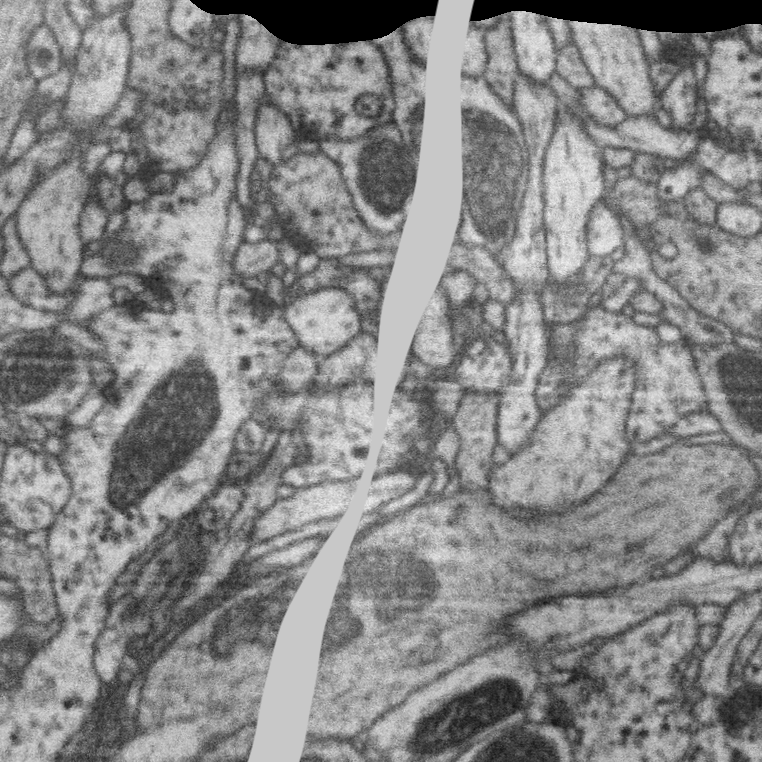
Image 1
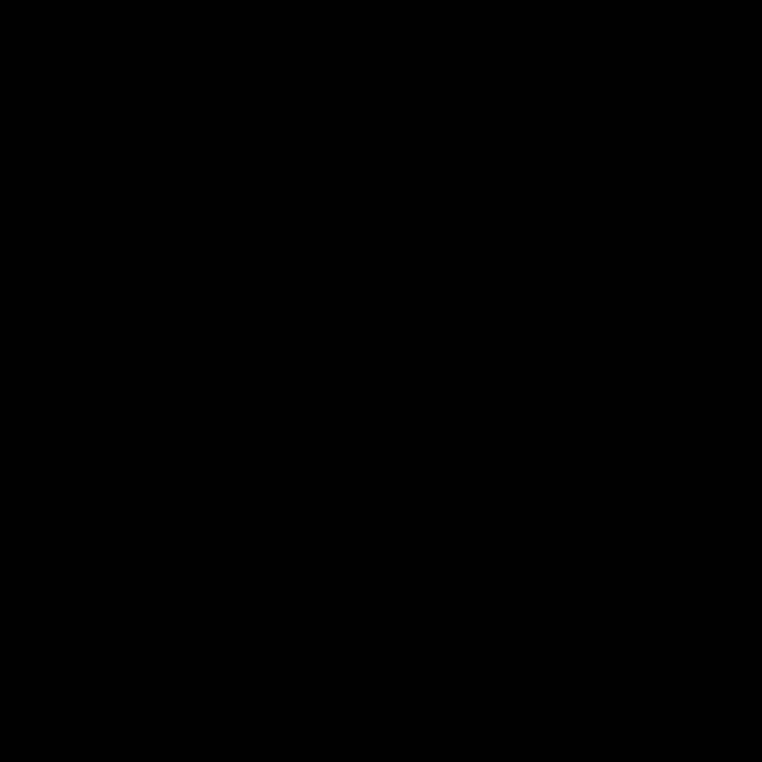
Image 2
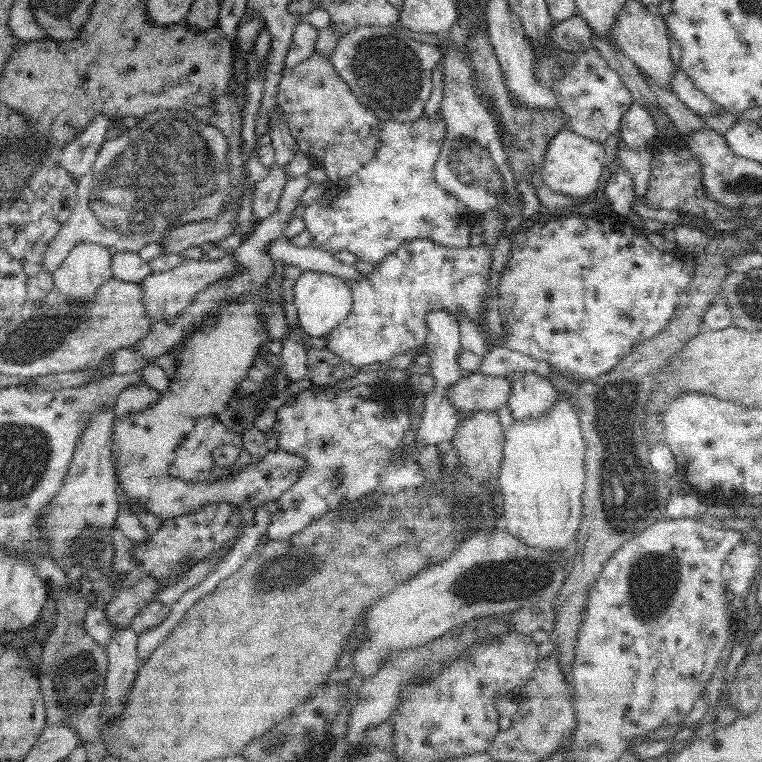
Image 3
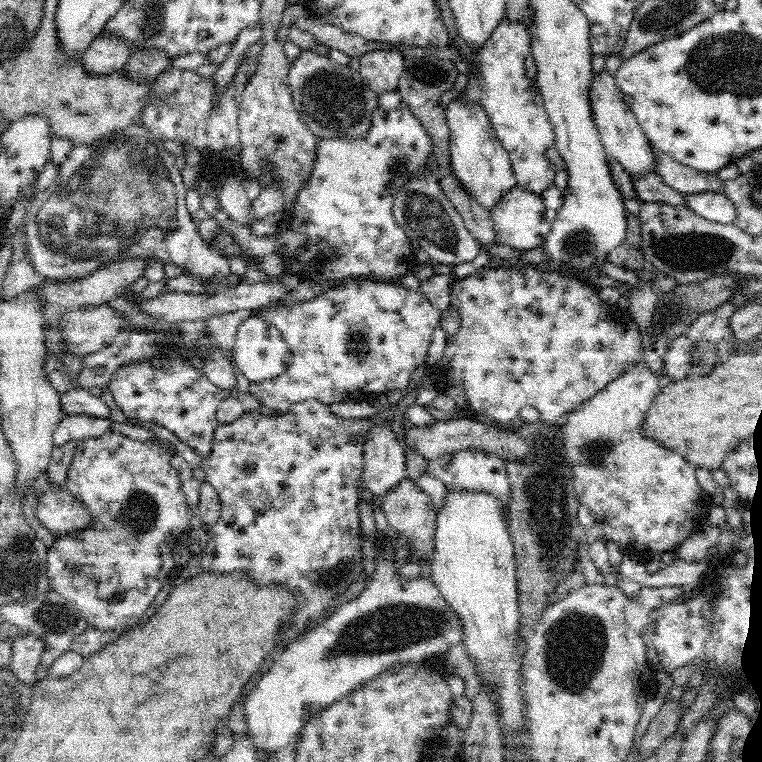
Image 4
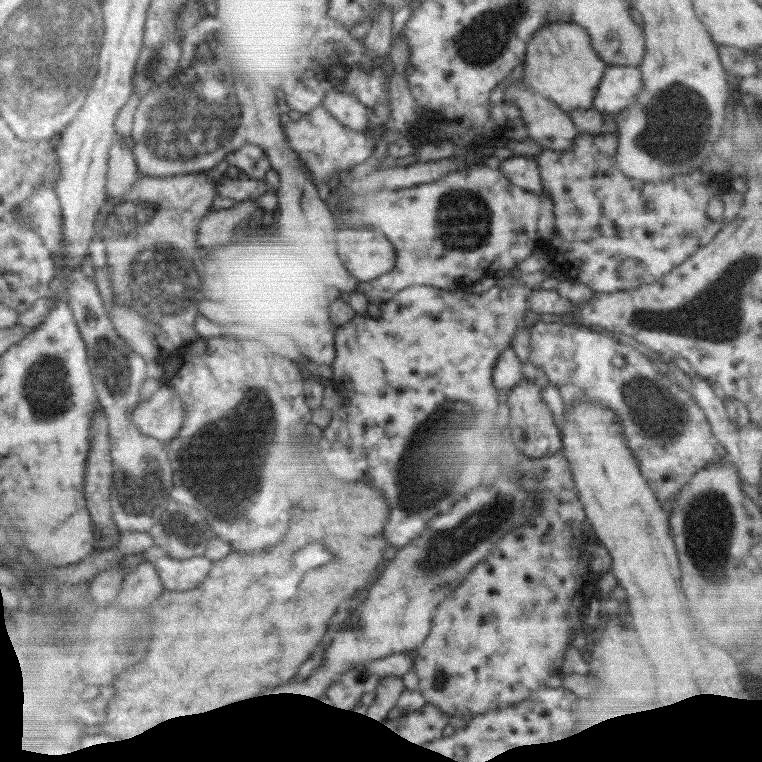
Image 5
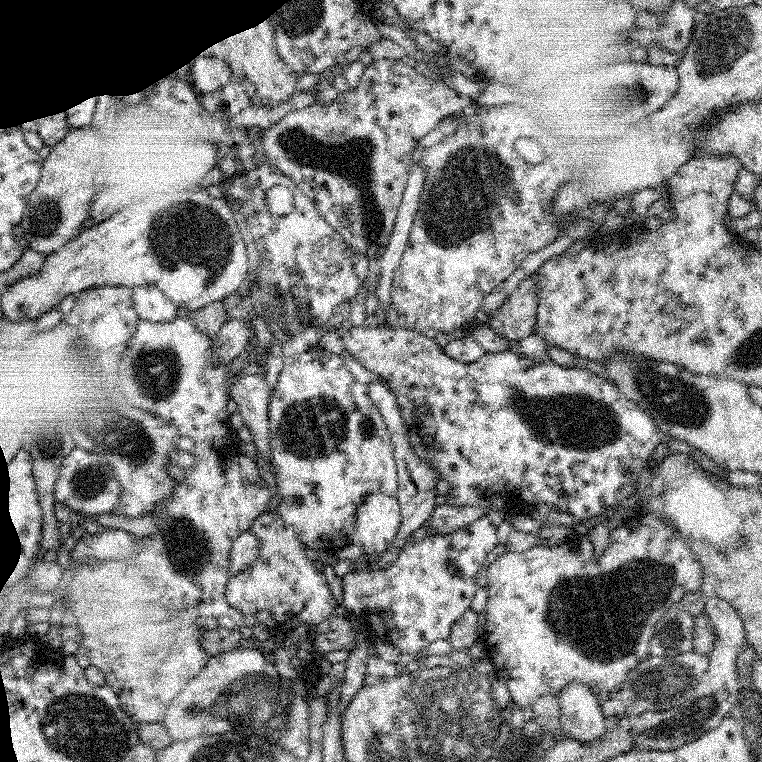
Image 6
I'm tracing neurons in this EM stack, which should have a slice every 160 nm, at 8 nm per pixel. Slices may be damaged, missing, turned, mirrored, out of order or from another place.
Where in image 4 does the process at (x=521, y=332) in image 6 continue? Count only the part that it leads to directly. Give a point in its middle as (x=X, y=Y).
(x=410, y=514)

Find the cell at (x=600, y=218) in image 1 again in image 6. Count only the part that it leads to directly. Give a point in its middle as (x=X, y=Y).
(x=151, y=303)

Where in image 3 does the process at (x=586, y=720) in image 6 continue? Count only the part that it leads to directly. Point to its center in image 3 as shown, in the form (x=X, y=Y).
(x=265, y=480)

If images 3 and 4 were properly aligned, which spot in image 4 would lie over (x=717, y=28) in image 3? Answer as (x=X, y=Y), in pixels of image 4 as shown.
(x=672, y=90)

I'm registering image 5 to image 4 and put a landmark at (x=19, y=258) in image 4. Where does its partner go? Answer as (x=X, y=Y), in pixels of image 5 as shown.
(x=117, y=174)

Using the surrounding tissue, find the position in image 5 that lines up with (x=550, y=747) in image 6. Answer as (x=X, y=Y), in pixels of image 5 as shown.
(x=102, y=376)

